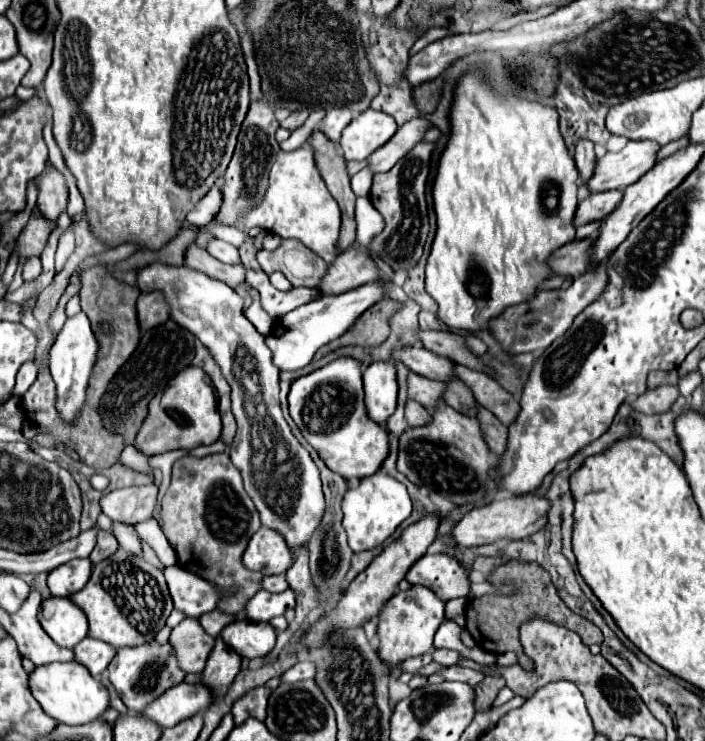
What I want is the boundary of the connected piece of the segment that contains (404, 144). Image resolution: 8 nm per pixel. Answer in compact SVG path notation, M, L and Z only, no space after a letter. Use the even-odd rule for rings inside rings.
M422 117L410 119L408 123L404 123L396 131L396 135L384 147L380 147L378 151L374 151L368 157L368 167L374 173L382 173L382 171L392 169L416 143L424 141L424 133L430 127L432 127L432 123L428 119L422 119Z

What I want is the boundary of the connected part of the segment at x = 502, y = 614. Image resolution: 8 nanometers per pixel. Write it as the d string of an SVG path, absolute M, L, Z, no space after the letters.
M510 561L502 567L498 567L492 573L490 583L500 585L500 583L510 583L516 587L516 595L512 597L494 597L494 595L484 595L480 599L472 599L466 605L466 629L470 631L470 635L474 637L476 645L490 651L490 653L506 653L506 651L514 651L518 655L518 663L524 669L532 669L532 661L524 655L522 647L520 647L520 639L518 639L518 629L524 621L532 619L532 617L544 617L556 625L562 625L574 633L580 635L580 639L584 641L584 645L592 645L592 643L602 643L602 631L590 623L588 619L576 615L574 611L570 611L564 601L560 599L558 591L554 589L550 575L538 567L536 563L518 563L518 561Z

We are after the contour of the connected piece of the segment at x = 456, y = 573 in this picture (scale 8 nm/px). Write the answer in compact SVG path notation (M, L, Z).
M426 553L410 567L406 579L412 585L424 585L432 589L444 601L450 601L456 597L468 599L470 595L468 571L452 555Z

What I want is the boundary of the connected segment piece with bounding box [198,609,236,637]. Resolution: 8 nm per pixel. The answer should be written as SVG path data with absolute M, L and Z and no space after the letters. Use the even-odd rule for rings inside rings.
M214 609L214 611L204 613L202 617L198 617L200 625L204 627L204 631L206 631L208 635L212 635L212 637L218 637L220 631L222 631L228 623L232 623L234 619L236 619L234 615L228 615L228 613L224 613L224 611L220 611L220 609Z

